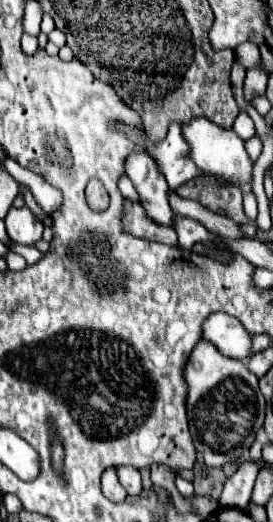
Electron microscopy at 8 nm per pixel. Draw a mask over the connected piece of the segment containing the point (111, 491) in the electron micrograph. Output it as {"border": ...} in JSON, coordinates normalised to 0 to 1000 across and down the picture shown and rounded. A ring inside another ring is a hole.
{"border":[[[396,897],[374,908],[374,943],[410,962],[447,962],[462,954],[462,939],[432,923],[432,912],[425,912],[425,900],[418,897]]]}

